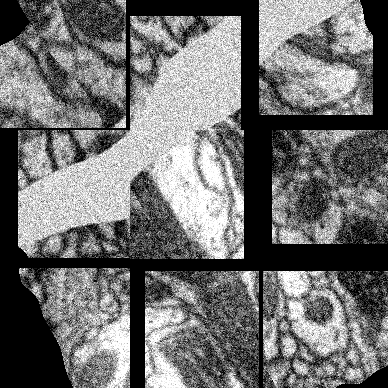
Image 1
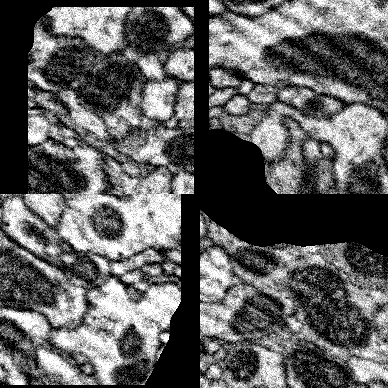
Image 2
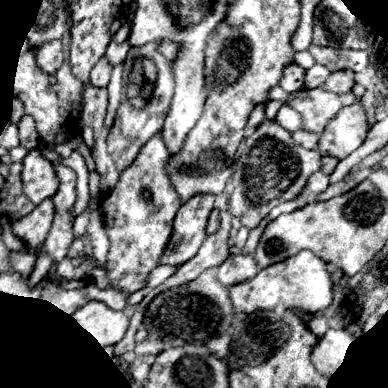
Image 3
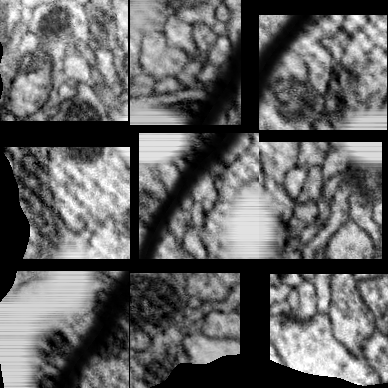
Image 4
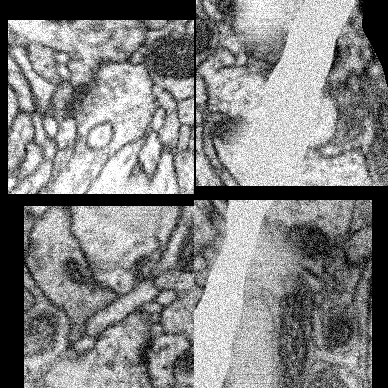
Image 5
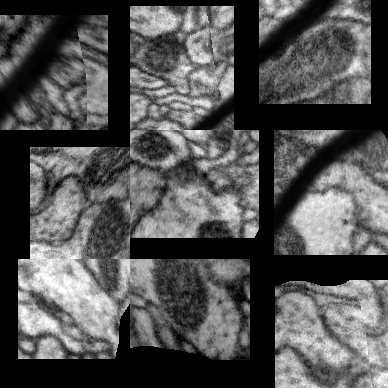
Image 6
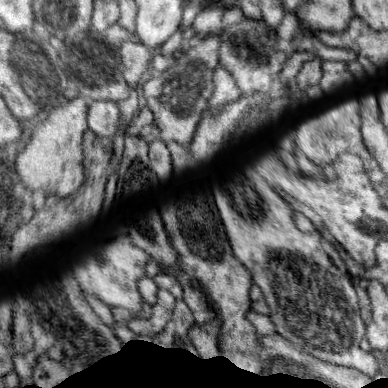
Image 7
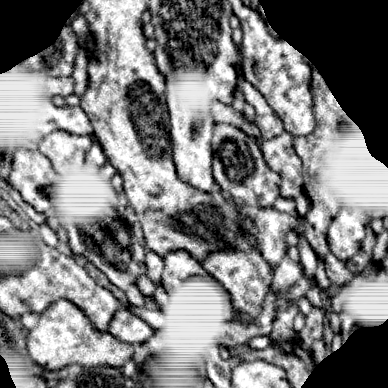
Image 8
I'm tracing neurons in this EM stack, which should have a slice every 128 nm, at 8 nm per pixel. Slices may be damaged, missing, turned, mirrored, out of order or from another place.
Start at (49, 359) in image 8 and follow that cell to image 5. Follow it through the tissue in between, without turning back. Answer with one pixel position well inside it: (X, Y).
(232, 93)

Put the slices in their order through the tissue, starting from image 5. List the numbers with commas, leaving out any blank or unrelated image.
5, 4, 3, 8, 7, 1, 2, 6

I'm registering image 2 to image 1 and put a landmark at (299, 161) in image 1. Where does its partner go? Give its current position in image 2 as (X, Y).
(221, 346)

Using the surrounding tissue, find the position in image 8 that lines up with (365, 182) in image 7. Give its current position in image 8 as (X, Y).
(308, 101)

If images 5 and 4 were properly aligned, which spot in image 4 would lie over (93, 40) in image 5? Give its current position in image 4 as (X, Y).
(234, 318)

